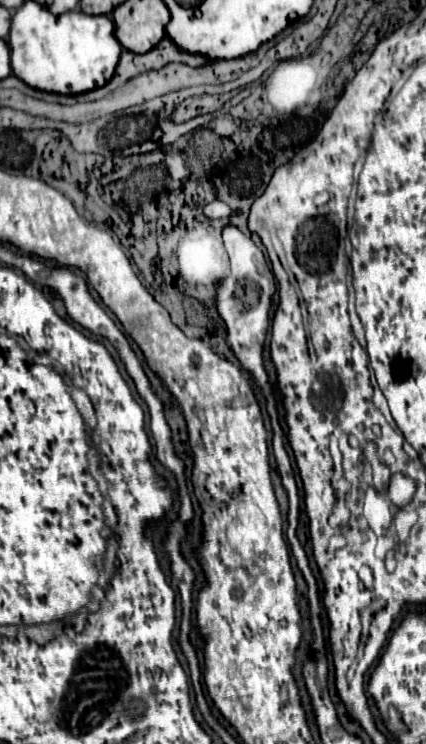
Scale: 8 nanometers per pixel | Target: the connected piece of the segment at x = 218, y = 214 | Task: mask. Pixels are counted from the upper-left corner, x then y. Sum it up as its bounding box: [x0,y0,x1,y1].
[202,200,230,218]

